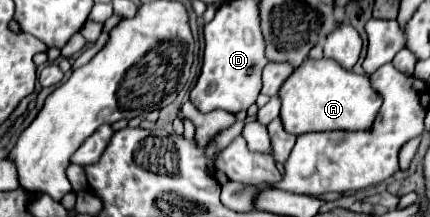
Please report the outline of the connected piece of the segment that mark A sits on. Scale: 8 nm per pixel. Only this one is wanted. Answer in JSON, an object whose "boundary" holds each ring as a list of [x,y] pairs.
{"boundary":[[[308,59],[302,67],[294,69],[278,95],[282,99],[280,117],[284,129],[292,135],[312,131],[368,131],[382,107],[382,97],[372,89],[366,75],[346,71],[330,59]]]}

